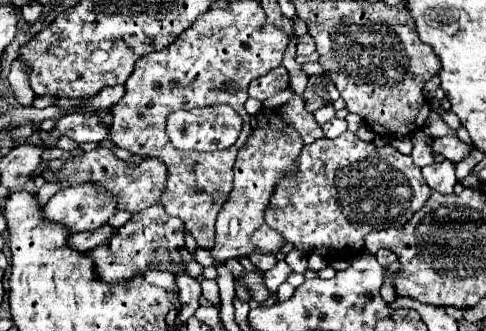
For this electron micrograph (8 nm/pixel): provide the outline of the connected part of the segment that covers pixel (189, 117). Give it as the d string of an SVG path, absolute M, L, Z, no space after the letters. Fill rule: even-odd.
M214 105L192 110L178 110L170 115L170 123L166 125L168 137L178 149L194 149L194 151L222 151L236 143L242 131L240 115L228 105Z

